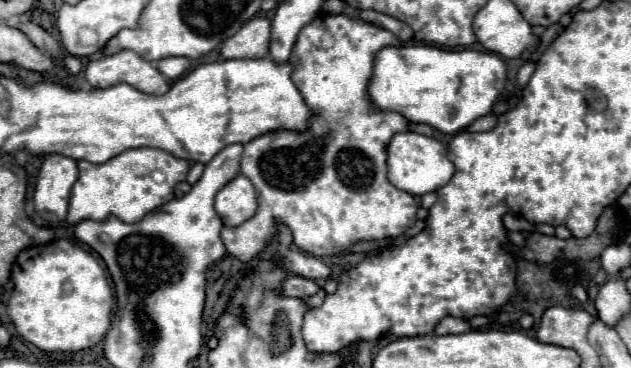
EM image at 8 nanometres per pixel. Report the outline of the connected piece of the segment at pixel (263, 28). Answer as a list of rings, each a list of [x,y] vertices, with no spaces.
[[[255,16],[223,44],[221,58],[265,58],[269,54],[269,40],[271,20]]]

